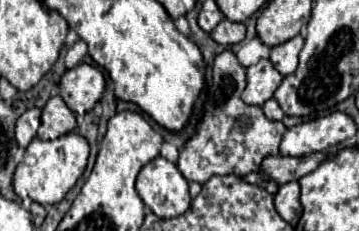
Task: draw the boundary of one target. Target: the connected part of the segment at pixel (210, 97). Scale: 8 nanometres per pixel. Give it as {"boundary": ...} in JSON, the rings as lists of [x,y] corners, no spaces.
{"boundary":[[[229,49],[219,53],[213,61],[213,77],[207,87],[207,99],[203,103],[203,117],[195,125],[193,137],[183,145],[177,167],[187,181],[205,183],[213,175],[249,175],[261,169],[265,157],[281,155],[279,143],[285,133],[285,125],[269,121],[261,107],[247,105],[241,95],[247,85],[245,67],[237,61],[237,55]]]}

